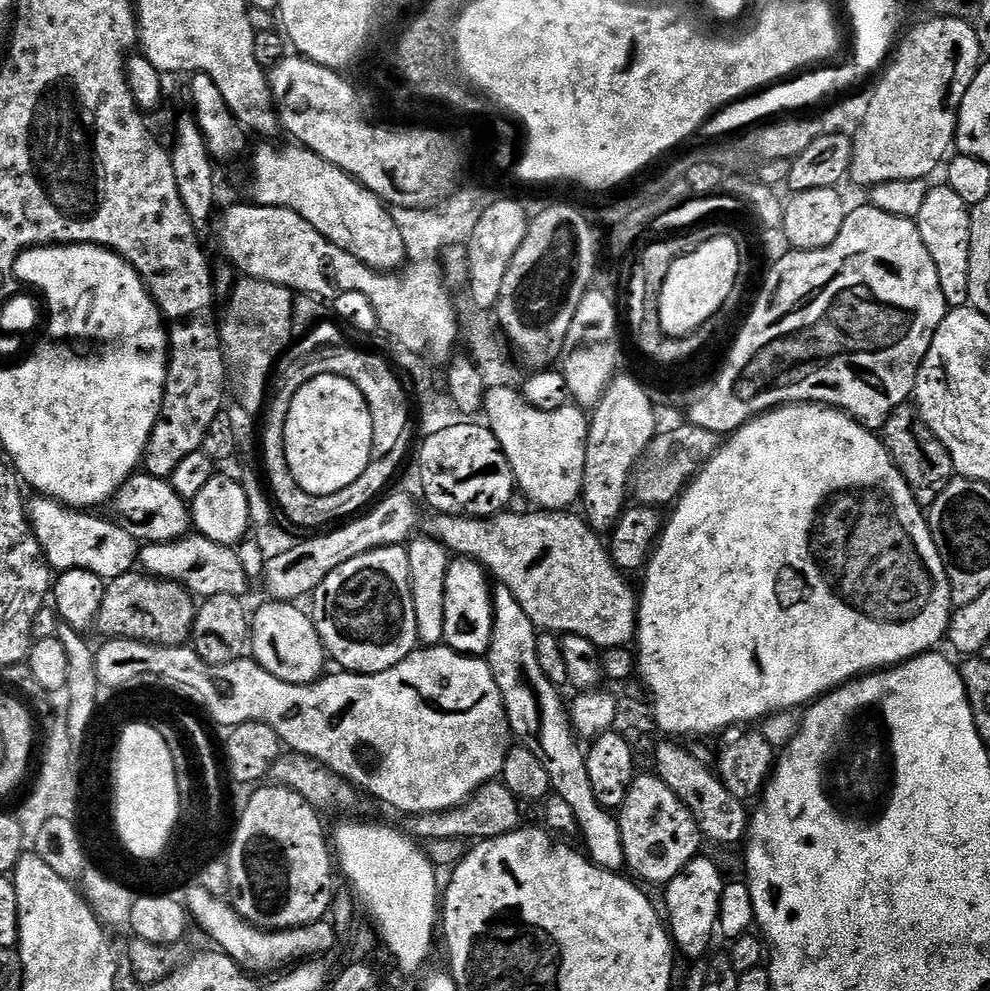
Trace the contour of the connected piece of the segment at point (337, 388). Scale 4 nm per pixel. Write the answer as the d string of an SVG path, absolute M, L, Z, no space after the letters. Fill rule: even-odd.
M324 373L312 380L294 394L294 402L290 402L290 410L286 418L286 462L290 462L290 474L294 474L296 484L315 496L334 494L354 478L366 471L373 460L372 443L374 442L373 427L371 425L371 410L368 408L367 398L352 379L334 373Z

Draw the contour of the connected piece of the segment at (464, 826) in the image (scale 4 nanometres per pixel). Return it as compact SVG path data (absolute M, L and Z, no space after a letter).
M499 779L489 780L481 785L476 792L473 792L463 803L456 808L450 808L444 812L434 812L424 814L416 826L421 834L425 836L425 841L431 842L436 839L467 838L472 842L482 840L493 840L496 836L505 836L508 832L515 832L521 827L520 807L522 801L509 790L508 785Z

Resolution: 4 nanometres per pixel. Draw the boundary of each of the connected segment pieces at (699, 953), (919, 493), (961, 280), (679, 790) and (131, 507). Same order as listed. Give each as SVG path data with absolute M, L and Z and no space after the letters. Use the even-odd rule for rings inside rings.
M697 854L673 880L666 885L664 900L668 903L666 924L675 947L680 948L689 956L689 961L699 961L706 956L708 943L718 932L720 922L720 903L726 876L720 873L720 868L705 854Z
M913 403L900 404L888 416L884 423L882 434L885 447L893 456L893 460L899 465L900 471L911 486L916 500L923 507L931 507L939 492L944 490L955 477L953 458L947 445L940 437L933 434L929 426L920 417L920 411Z
M948 182L929 187L926 202L918 217L920 233L938 266L938 282L949 305L964 306L969 303L970 286L970 234L972 233L972 208L958 190Z
M664 738L656 748L655 771L692 811L696 823L700 825L701 833L707 839L709 836L720 844L736 844L739 840L741 843L748 834L750 808L744 805L747 803L727 788L713 769L711 772L690 749L683 748L680 744L683 743L672 738Z
M143 470L129 476L126 483L116 491L115 504L115 515L125 525L135 529L139 539L144 542L177 540L179 536L189 535L193 527L189 501L180 496L171 479L163 480Z

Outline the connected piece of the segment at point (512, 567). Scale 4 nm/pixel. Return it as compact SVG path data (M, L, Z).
M568 510L512 511L440 514L431 531L453 553L480 561L511 588L532 620L544 626L569 624L569 629L604 646L631 645L636 638L638 592L628 585L605 541L600 541L601 533L583 515L571 516Z

